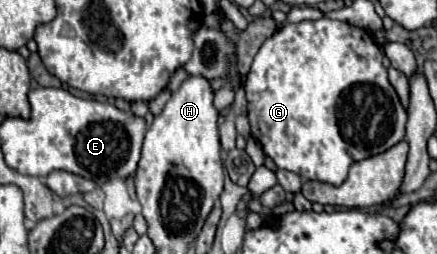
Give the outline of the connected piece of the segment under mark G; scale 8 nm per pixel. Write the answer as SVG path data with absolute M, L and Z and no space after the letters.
M328 17L284 23L270 39L266 39L266 43L262 43L246 77L252 137L260 141L264 153L274 159L276 167L298 173L302 181L314 179L330 185L344 183L354 161L384 153L406 135L406 111L388 81L382 59L384 53L374 35L350 23Z

